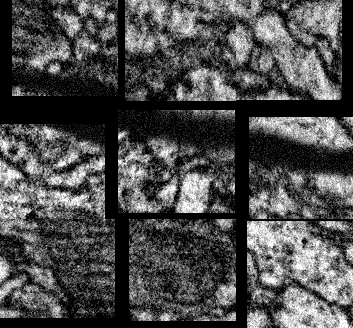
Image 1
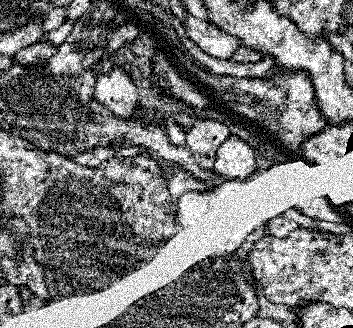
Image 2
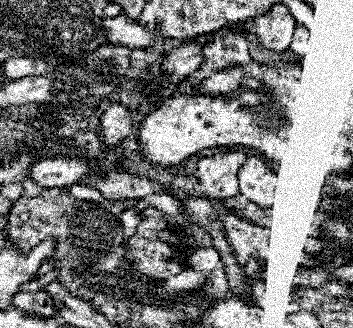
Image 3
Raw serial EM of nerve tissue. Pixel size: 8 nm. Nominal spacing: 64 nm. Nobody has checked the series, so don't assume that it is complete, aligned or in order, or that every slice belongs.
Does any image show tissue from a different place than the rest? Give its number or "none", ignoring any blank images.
none

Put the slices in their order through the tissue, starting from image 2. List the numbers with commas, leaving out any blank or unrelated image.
2, 1, 3

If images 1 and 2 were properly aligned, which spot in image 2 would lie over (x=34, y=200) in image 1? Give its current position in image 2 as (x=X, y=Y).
(x=50, y=169)

